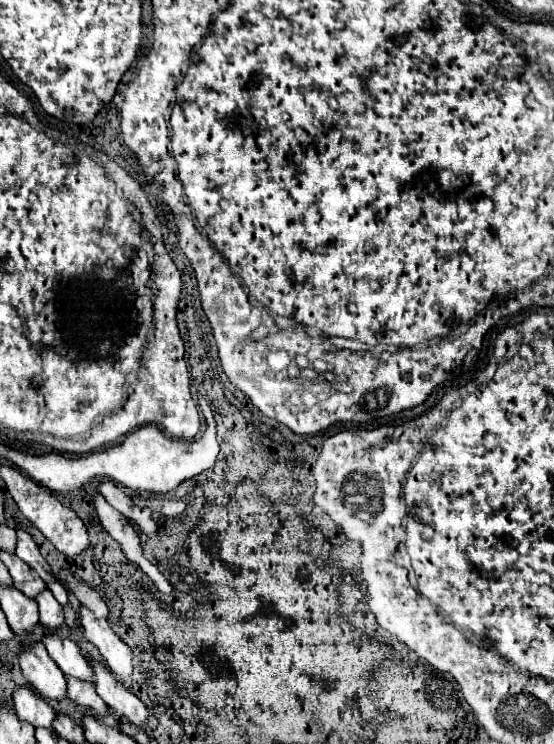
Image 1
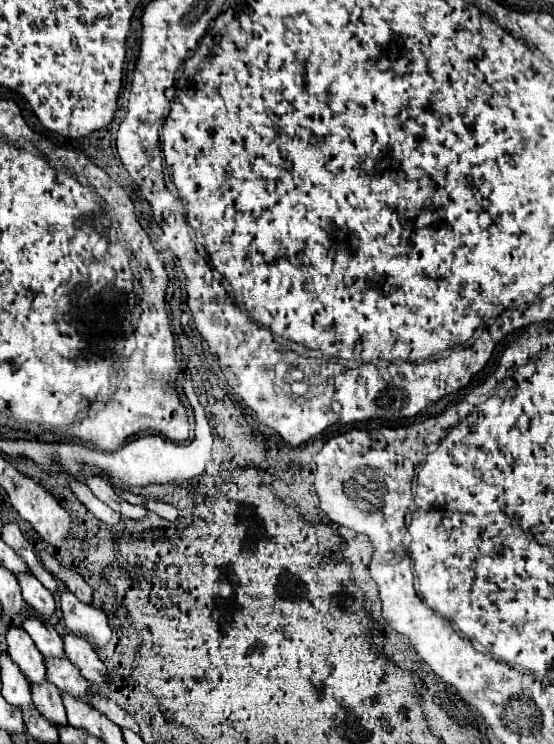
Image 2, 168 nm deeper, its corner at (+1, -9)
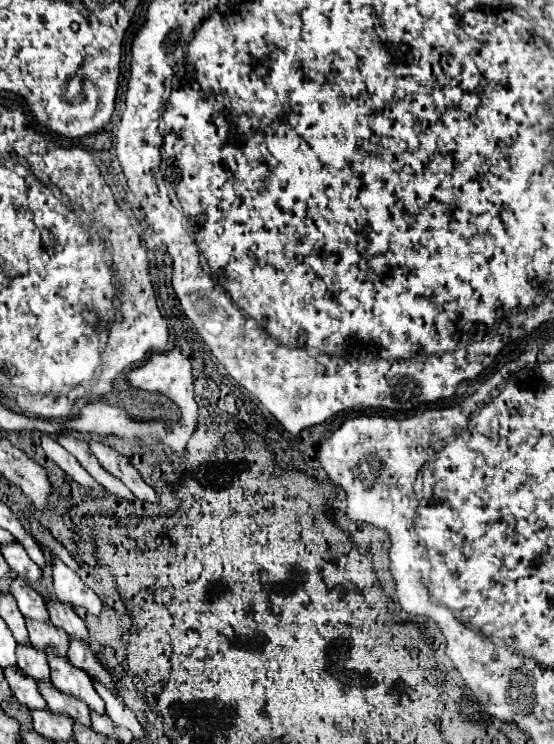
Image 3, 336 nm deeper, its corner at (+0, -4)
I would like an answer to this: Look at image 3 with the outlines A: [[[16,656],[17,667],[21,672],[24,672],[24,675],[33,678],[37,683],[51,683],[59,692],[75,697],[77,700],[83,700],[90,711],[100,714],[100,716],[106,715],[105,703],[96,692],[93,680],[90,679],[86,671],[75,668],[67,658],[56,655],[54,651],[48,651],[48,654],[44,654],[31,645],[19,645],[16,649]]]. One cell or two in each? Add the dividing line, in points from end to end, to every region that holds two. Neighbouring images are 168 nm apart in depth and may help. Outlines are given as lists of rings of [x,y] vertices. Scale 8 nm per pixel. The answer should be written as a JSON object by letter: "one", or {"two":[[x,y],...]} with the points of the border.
{"A":{"two":[[47,654],[46,659],[51,682]]}}

